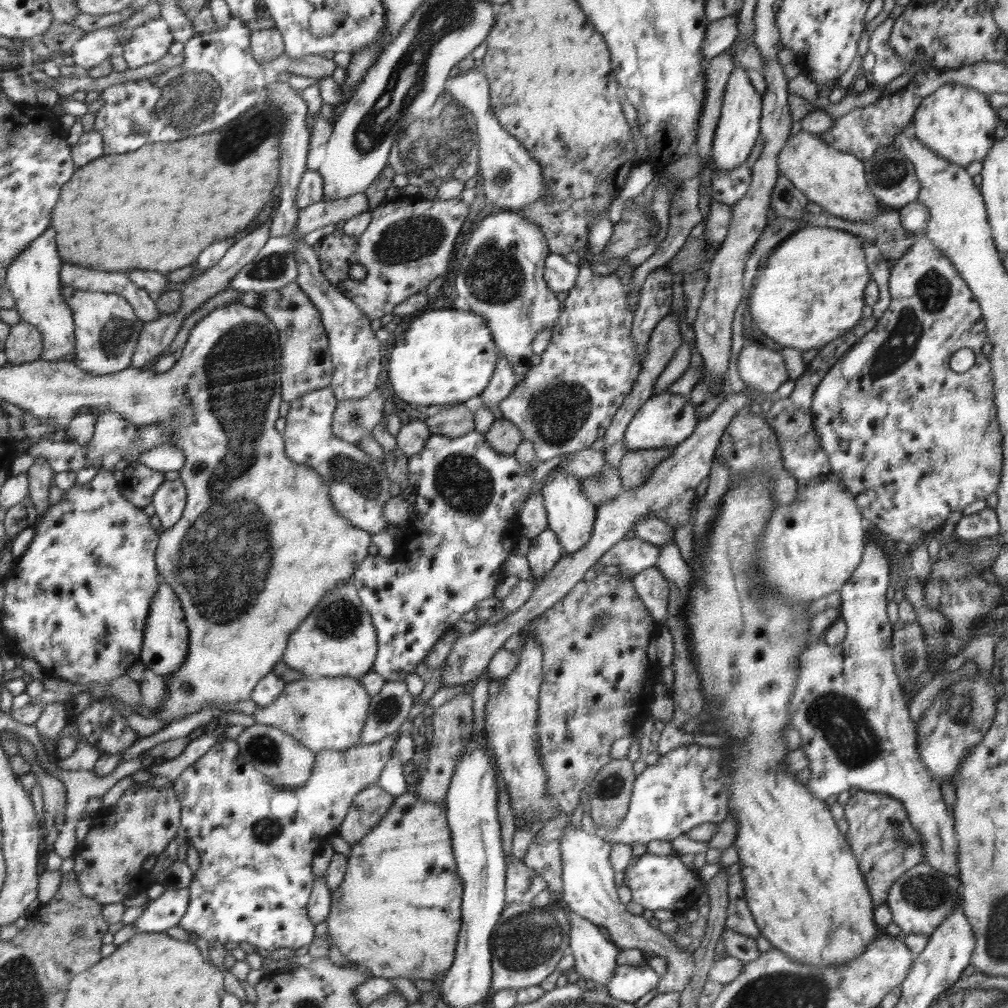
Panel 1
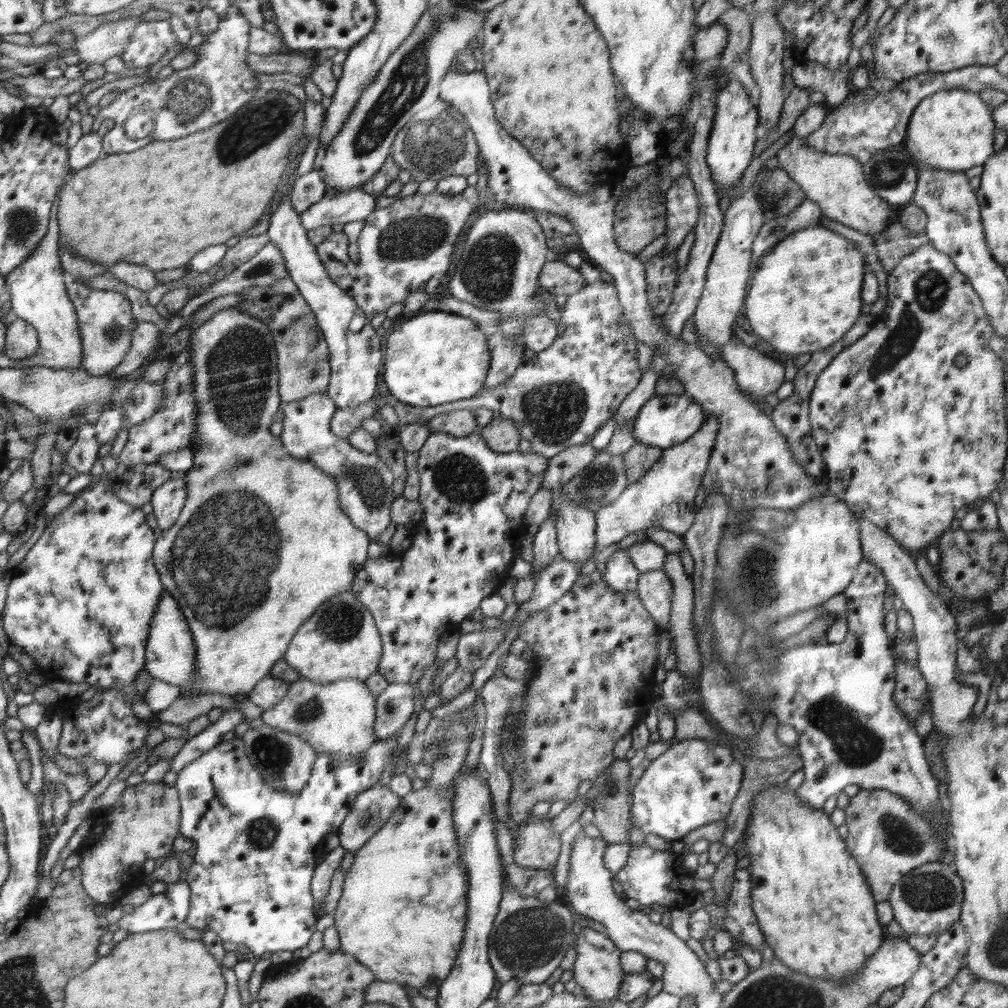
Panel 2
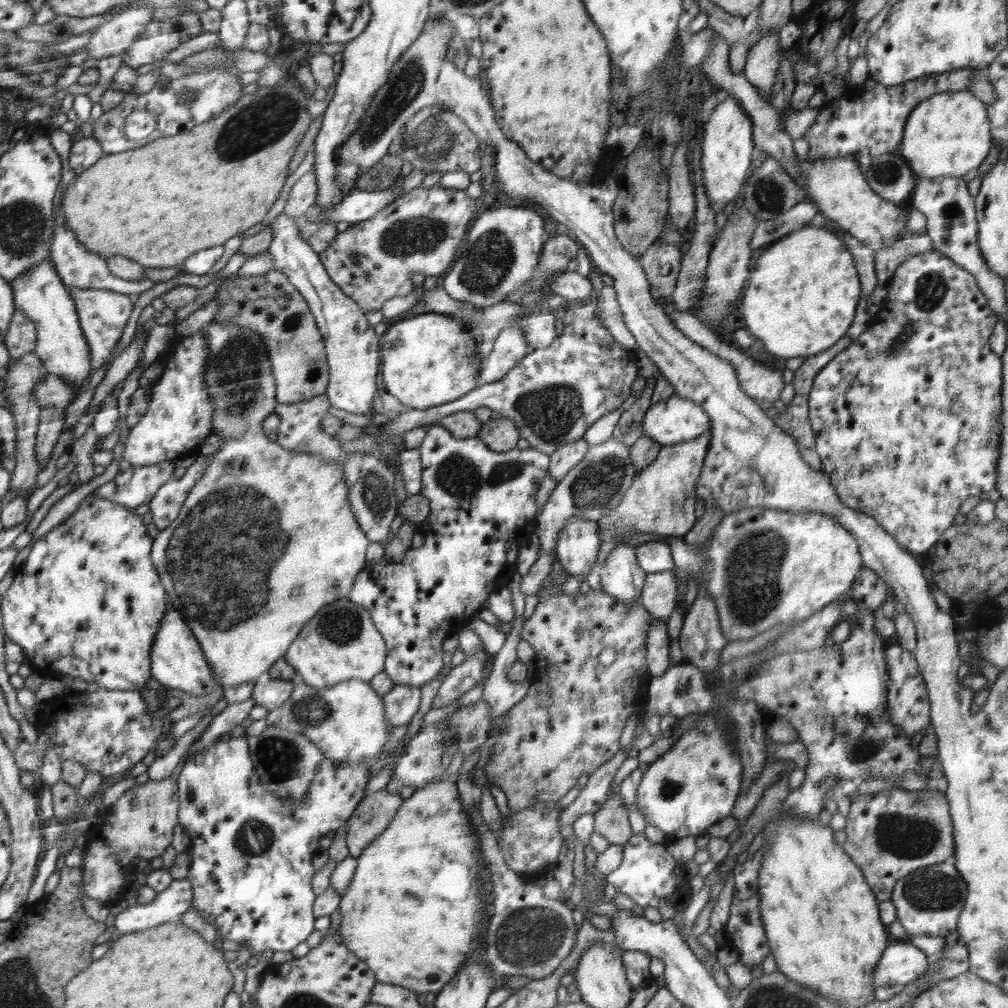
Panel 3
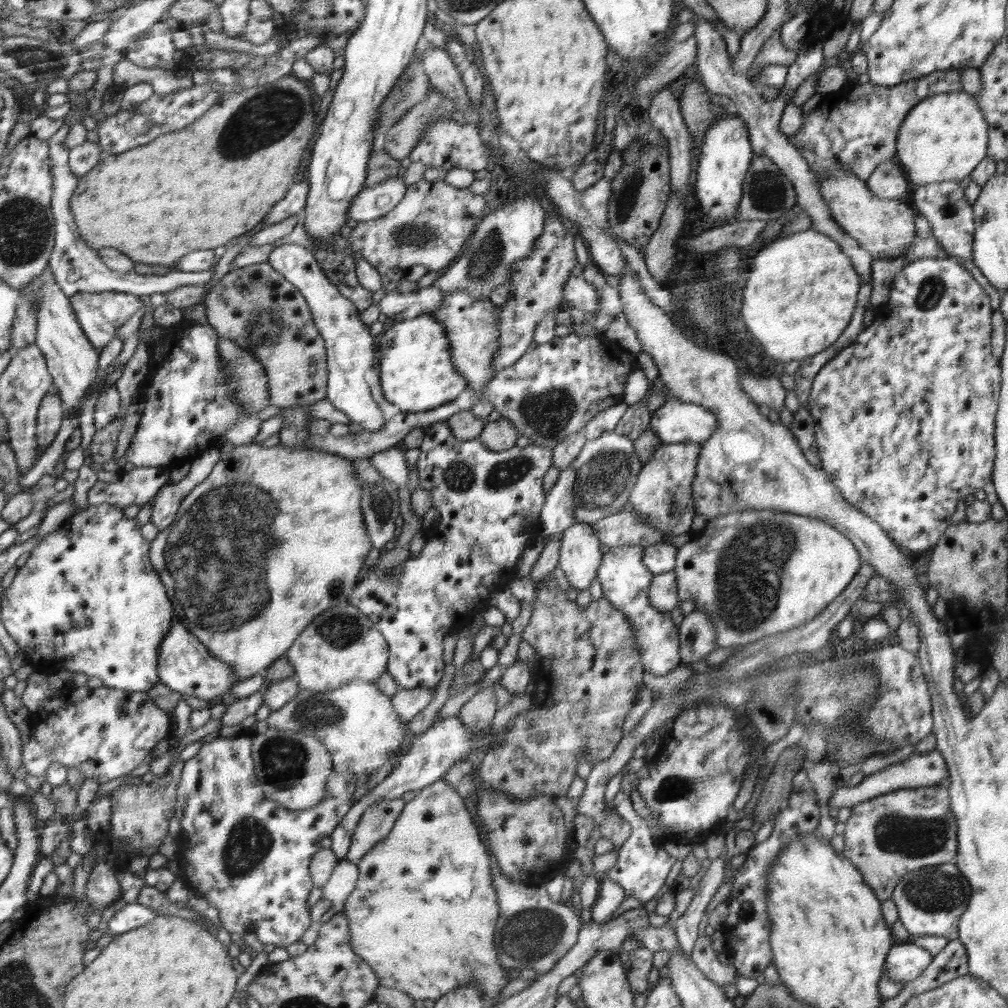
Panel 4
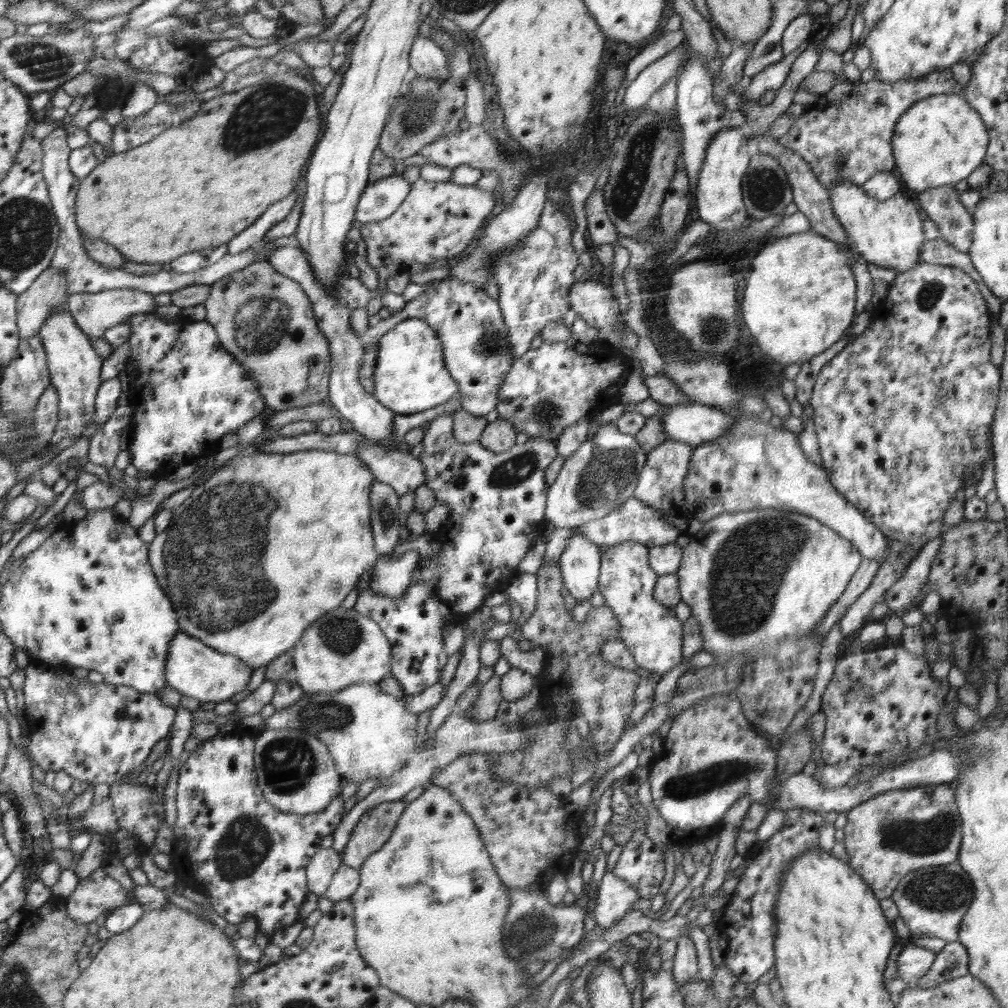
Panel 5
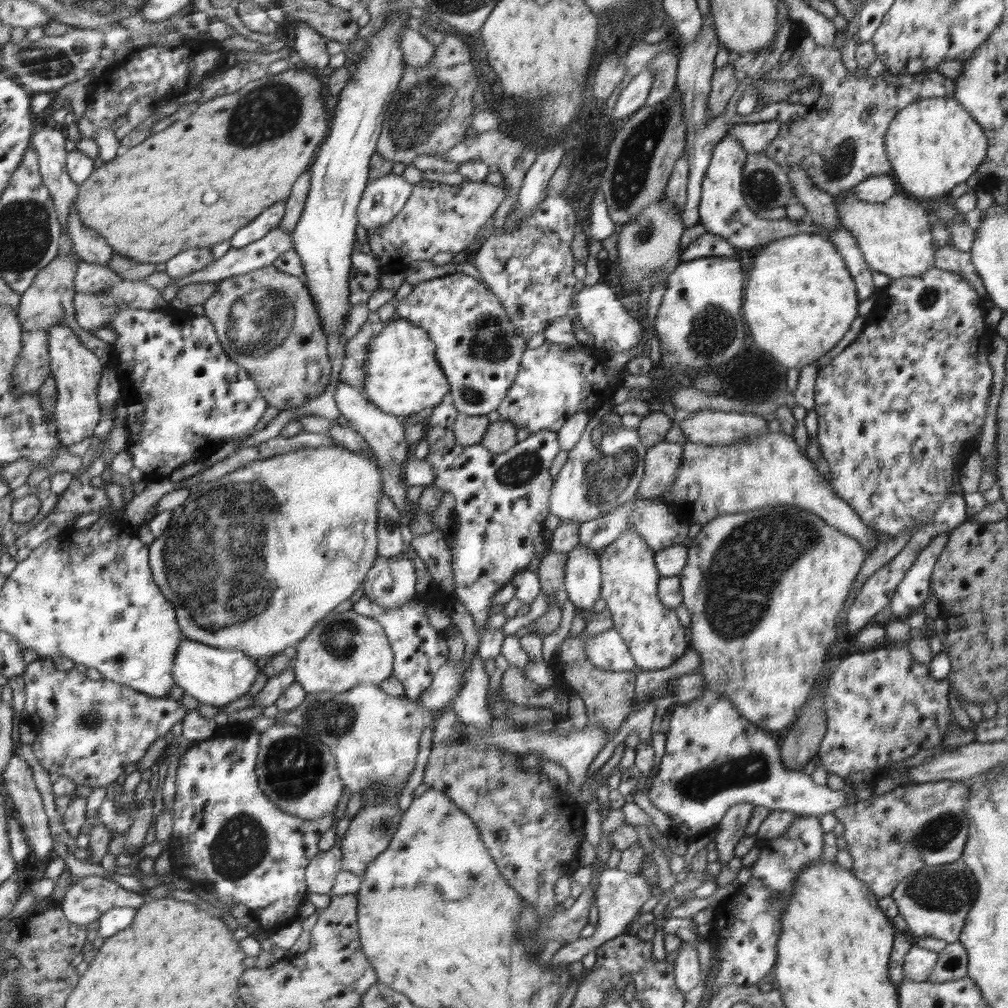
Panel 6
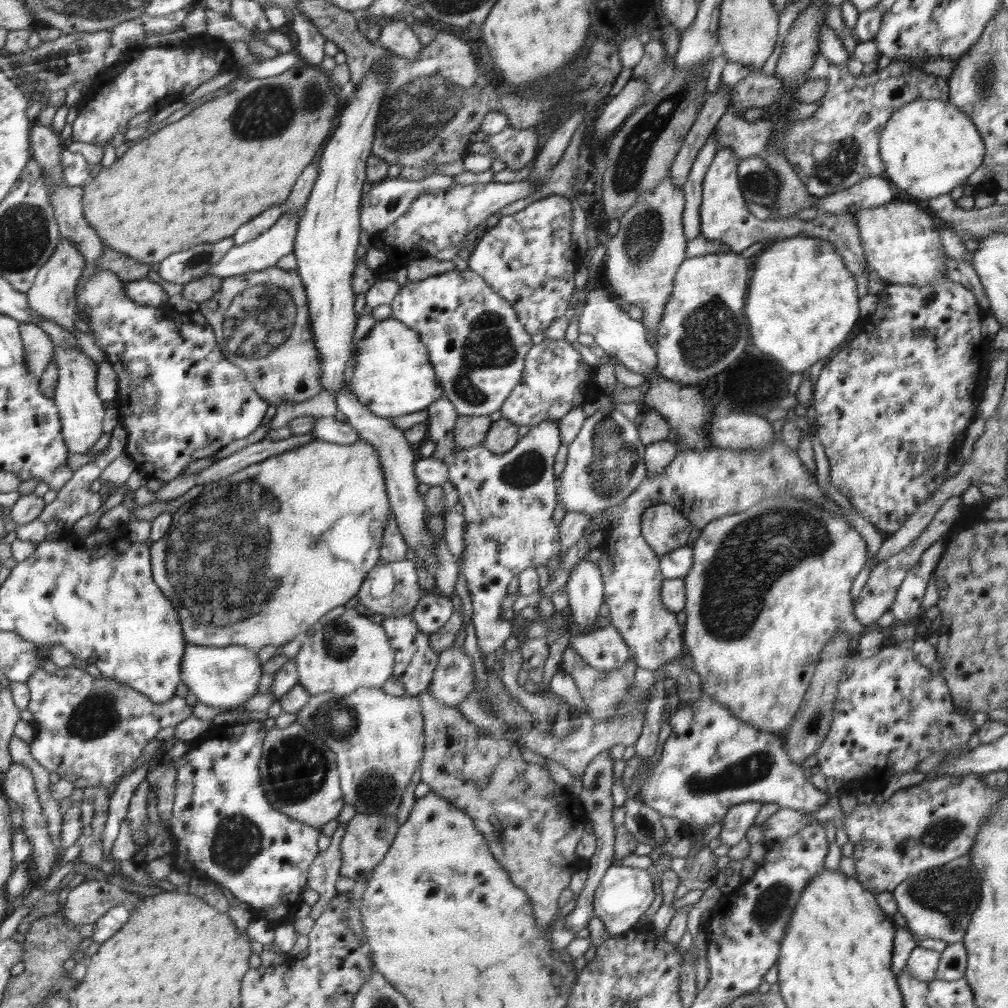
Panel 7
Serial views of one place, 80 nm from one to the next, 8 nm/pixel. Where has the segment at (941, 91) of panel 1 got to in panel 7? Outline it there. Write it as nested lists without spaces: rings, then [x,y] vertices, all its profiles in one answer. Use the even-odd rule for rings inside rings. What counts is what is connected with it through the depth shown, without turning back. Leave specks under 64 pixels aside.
[[[916,99],[893,112],[882,129],[879,153],[885,164],[883,176],[894,184],[896,191],[904,190],[916,201],[949,194],[957,186],[966,184],[968,177],[982,164],[985,144],[970,117],[949,101]]]

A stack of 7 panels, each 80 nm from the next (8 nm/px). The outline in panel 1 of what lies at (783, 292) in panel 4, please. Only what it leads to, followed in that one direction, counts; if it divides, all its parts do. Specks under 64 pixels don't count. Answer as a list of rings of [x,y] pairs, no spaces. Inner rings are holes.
[[[802,226],[784,239],[764,260],[764,267],[755,278],[753,289],[747,300],[752,322],[774,342],[782,347],[810,350],[822,349],[831,340],[848,333],[860,320],[864,308],[864,288],[870,282],[862,237],[846,231],[824,227]]]

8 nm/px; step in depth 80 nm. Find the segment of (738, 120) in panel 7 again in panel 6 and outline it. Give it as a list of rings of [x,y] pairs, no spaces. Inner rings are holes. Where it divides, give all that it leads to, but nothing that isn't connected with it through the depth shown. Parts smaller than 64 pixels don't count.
[[[768,120],[756,124],[735,124],[727,130],[728,136],[740,141],[748,154],[764,153],[766,147],[776,138],[782,123]]]

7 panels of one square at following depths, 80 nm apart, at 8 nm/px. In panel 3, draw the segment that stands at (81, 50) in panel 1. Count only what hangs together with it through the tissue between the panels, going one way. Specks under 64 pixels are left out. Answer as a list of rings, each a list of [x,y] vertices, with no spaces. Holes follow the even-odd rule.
[[[139,5],[114,15],[97,28],[83,48],[89,54],[88,59],[94,58],[99,61],[112,55],[121,55],[153,20],[154,13],[153,7]]]

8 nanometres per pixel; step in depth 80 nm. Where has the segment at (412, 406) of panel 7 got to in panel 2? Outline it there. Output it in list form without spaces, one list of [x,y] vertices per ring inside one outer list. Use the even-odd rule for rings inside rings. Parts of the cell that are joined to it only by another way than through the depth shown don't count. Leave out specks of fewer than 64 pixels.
[[[430,311],[410,318],[396,330],[389,329],[384,382],[391,392],[391,400],[423,408],[473,397],[485,386],[492,362],[486,338],[478,322],[444,311]]]

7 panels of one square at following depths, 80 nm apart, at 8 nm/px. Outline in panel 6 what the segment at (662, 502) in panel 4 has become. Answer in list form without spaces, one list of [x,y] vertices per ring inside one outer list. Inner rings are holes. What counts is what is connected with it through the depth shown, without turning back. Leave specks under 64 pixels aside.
[[[664,440],[647,448],[644,474],[637,490],[640,498],[656,499],[667,504],[661,498],[669,491],[677,475],[676,471],[682,464],[683,446]]]

